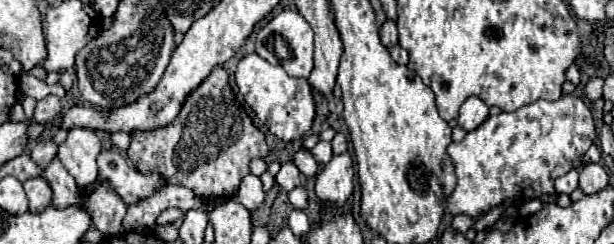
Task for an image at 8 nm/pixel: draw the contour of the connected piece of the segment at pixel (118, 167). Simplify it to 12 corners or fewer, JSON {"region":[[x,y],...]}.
{"region":[[118,151],[98,155],[98,179],[126,205],[164,187],[160,175],[142,175]]}

